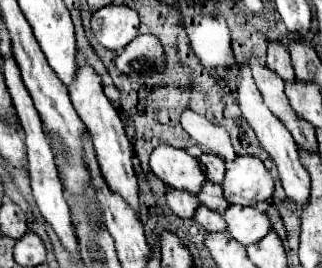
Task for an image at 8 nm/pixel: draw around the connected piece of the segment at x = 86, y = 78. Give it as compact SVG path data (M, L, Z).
M79 66L77 80L75 80L75 84L69 86L69 96L71 96L75 110L79 112L79 118L91 132L97 162L99 162L99 168L101 168L101 174L103 174L107 186L111 188L111 192L119 194L133 208L133 212L139 214L139 186L137 186L137 176L135 176L133 164L131 164L131 142L125 134L123 122L121 122L117 110L113 108L109 98L103 94L101 78L93 72L91 66Z

